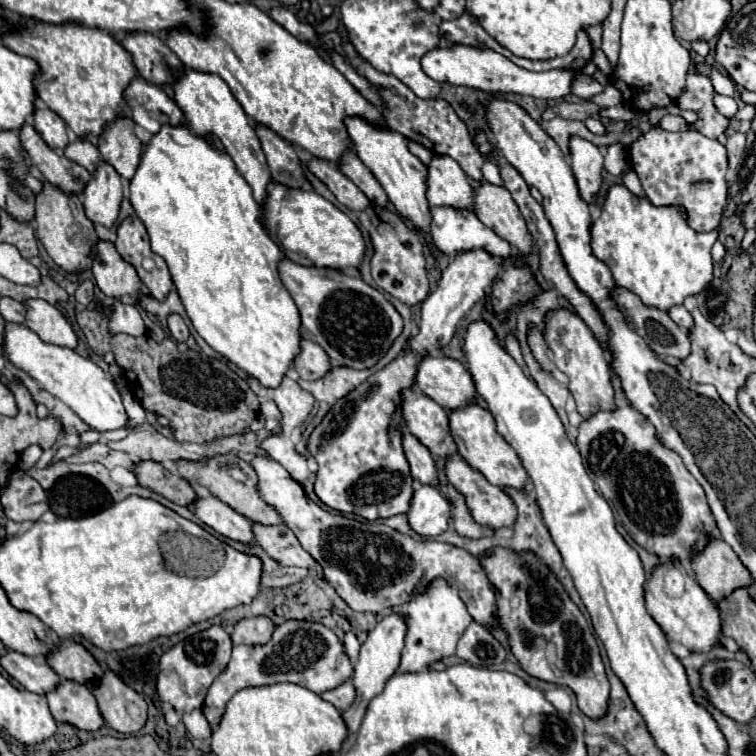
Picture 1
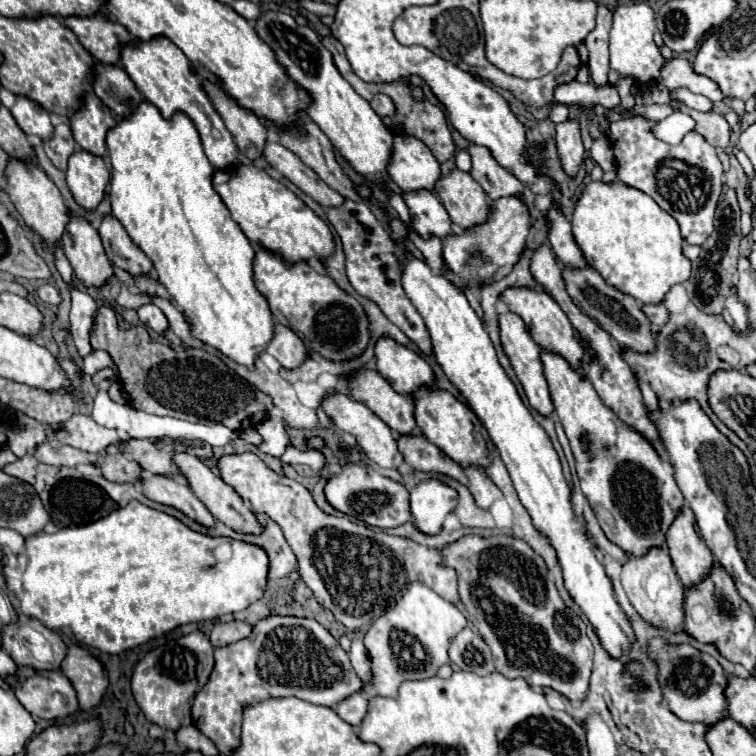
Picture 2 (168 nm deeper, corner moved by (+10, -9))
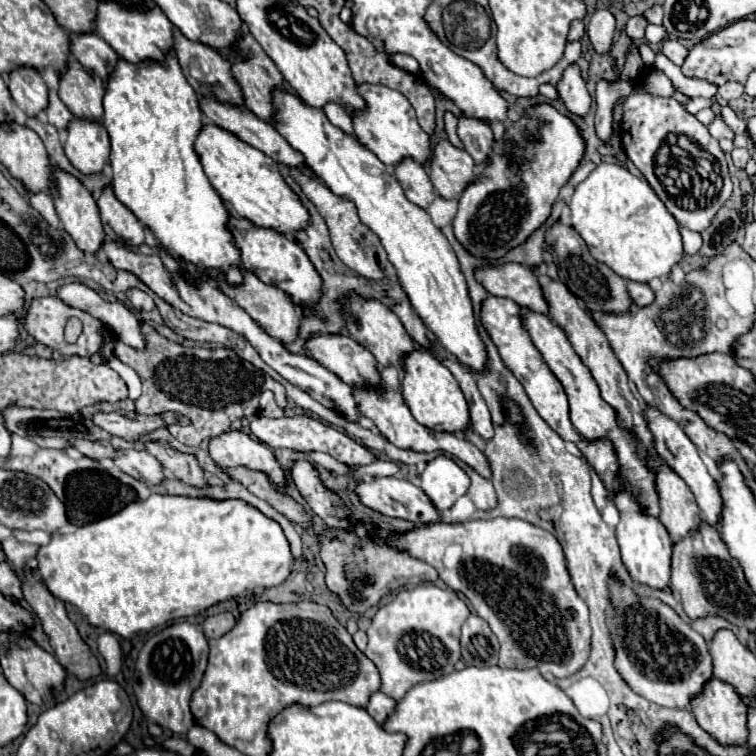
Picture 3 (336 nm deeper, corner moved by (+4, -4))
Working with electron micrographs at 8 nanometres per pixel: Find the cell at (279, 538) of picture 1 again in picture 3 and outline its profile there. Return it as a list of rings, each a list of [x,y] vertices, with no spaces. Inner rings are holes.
[[[145,441],[143,445],[153,457],[157,457],[157,461],[163,465],[165,473],[169,473],[189,485],[197,485],[197,487],[207,485],[203,479],[203,469],[199,467],[195,455],[181,453],[165,441]]]

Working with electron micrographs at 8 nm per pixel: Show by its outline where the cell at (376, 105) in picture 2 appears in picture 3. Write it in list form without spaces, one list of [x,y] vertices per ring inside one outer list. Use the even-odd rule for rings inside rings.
[[[357,83],[357,87],[359,87],[359,95],[363,95],[363,101],[367,103],[367,107],[359,111],[359,115],[351,115],[357,139],[369,151],[373,151],[385,165],[395,165],[403,157],[413,157],[419,163],[427,161],[431,153],[431,141],[429,135],[419,127],[415,111],[407,101],[407,97],[383,85]]]

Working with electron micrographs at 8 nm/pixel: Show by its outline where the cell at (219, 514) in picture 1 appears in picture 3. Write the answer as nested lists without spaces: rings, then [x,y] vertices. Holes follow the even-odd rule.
[[[115,449],[113,463],[121,471],[129,473],[131,477],[135,477],[147,485],[155,485],[161,479],[165,479],[161,463],[143,449]]]

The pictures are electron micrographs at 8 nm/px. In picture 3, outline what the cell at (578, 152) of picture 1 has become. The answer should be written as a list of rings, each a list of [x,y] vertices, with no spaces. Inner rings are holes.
[[[577,63],[563,71],[563,79],[557,83],[557,91],[571,113],[585,115],[589,111],[591,95],[585,89],[585,79],[581,77]]]

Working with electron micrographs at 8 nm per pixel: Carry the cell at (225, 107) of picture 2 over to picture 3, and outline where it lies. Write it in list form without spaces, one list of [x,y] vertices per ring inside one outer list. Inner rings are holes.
[[[173,27],[173,47],[175,47],[177,59],[183,67],[185,79],[189,81],[189,85],[195,89],[197,95],[209,93],[221,101],[227,101],[233,105],[243,105],[239,85],[235,83],[233,75],[231,75],[231,63],[227,59],[223,59],[223,55],[219,55],[219,51],[215,51],[215,47],[207,47],[205,43],[195,43],[195,41],[187,39],[177,27]]]

